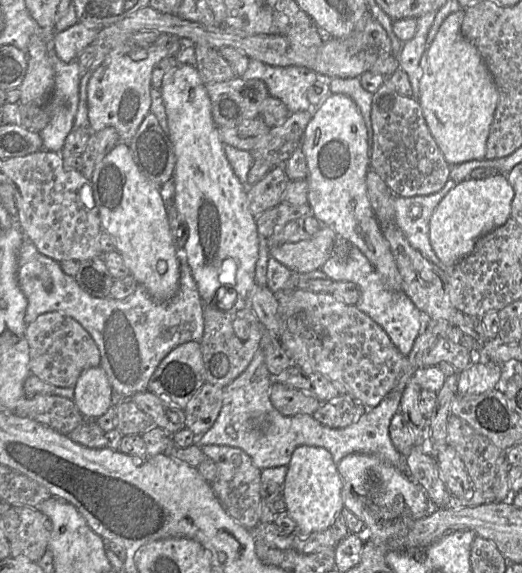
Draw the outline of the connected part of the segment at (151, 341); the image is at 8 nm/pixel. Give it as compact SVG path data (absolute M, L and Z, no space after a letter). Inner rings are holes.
M25 237L19 249L17 266L17 281L27 299L24 321L27 325L39 315L47 312L60 312L75 319L90 334L98 347L101 357L100 366L104 369L114 393L123 399L130 399L138 392L147 391L152 374L169 352L189 341L200 343L203 336L202 299L188 266L184 249L177 250L177 258L180 270L179 288L176 295L169 301L154 300L139 284L134 293L123 300L97 298L83 290L74 277L64 273L59 262L41 254L34 244ZM44 268L50 272L52 278L53 288L51 291L47 291L40 280L40 272Z

